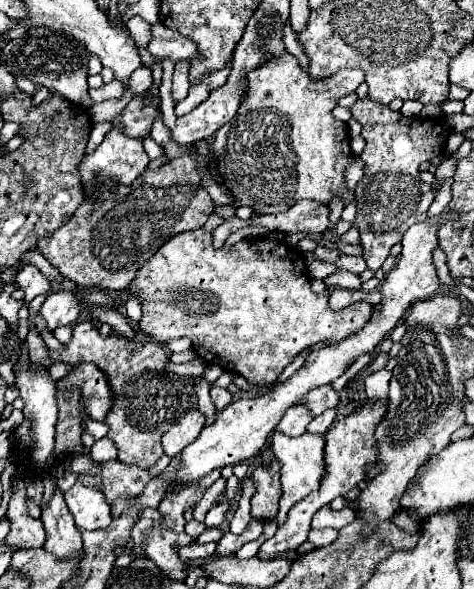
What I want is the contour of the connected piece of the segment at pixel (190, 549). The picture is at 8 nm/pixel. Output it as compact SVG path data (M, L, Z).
M191 542L183 548L179 548L179 558L181 562L187 562L187 560L197 560L197 558L209 558L213 552L215 552L215 542L209 542L209 544L197 544L197 542Z

